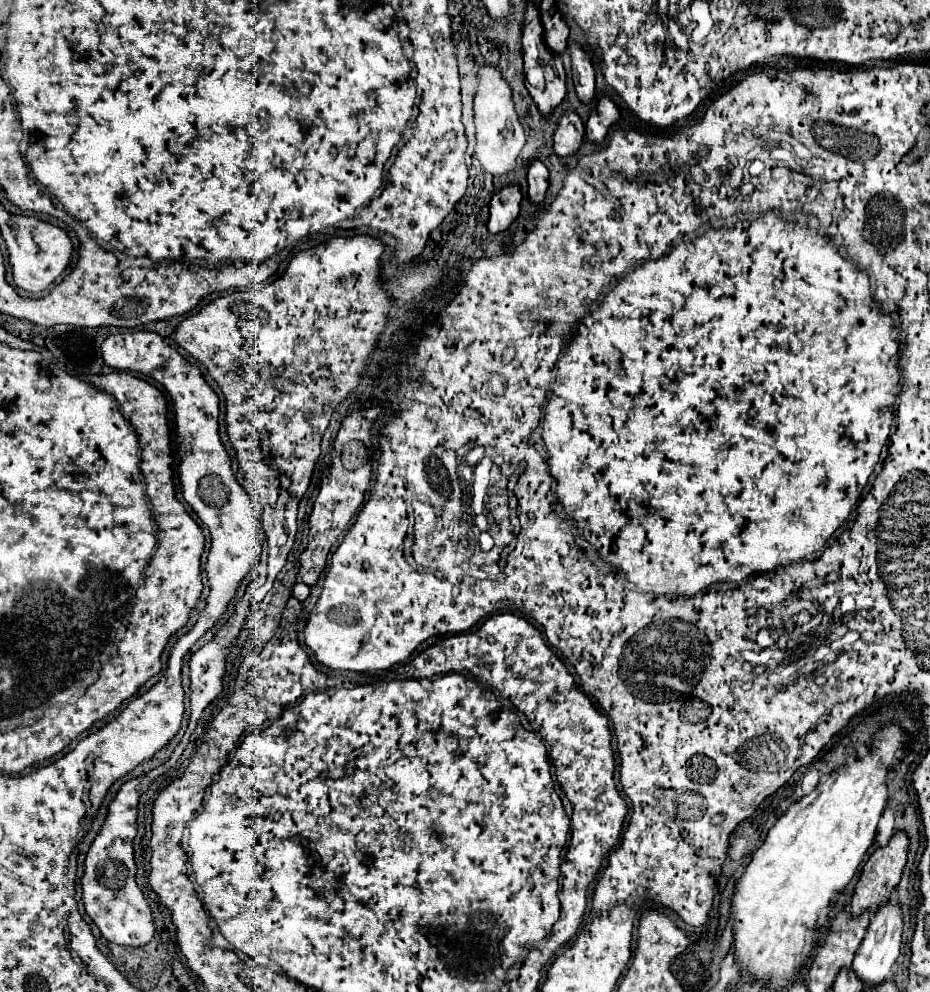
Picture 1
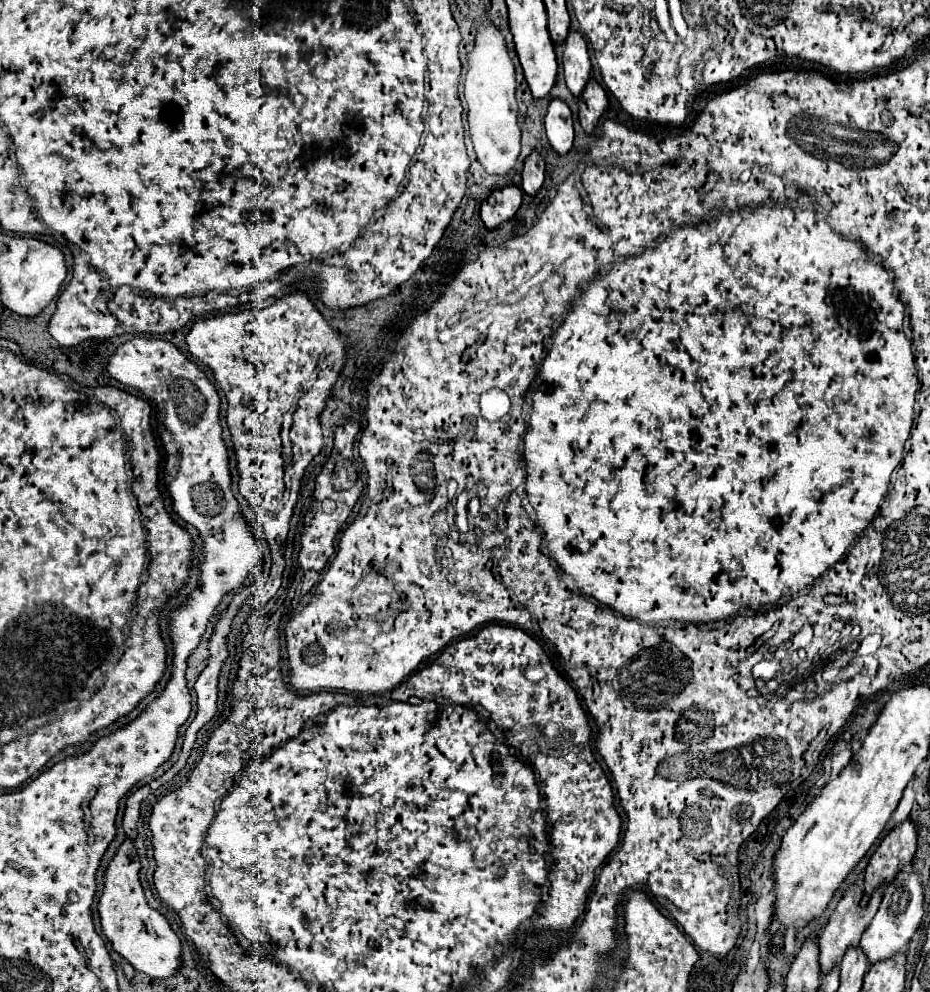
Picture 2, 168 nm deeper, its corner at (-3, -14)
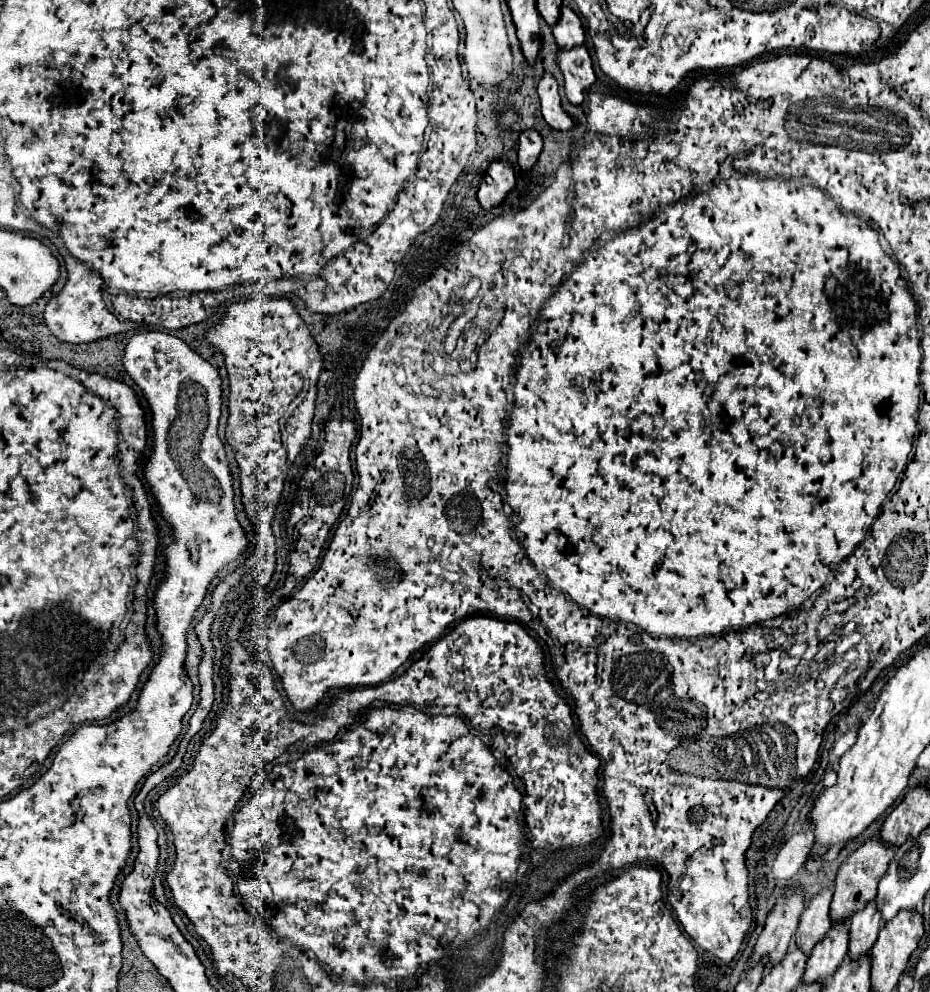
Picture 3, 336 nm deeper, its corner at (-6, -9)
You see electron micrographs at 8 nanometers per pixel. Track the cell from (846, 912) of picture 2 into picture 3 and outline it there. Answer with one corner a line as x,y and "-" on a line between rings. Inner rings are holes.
878,836
868,838
862,846
858,846
840,866
838,876
834,880
834,898
830,906
830,918
836,922
840,918
850,918
852,912
862,910
870,900
876,898
876,886
880,878
884,876
884,870
888,868
888,862
894,854
894,848
890,844
884,844

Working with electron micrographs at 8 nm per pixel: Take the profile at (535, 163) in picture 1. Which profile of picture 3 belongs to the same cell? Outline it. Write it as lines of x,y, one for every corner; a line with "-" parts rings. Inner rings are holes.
524,130
518,138
518,164
522,170
530,170
542,152
542,136
538,130

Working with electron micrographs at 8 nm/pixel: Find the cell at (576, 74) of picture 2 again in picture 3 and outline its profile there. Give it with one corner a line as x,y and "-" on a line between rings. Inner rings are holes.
566,6
560,8
560,20
556,22
556,26
552,28
554,40
558,46
564,48
576,48
584,44
584,28
582,28
582,20
578,18
578,14

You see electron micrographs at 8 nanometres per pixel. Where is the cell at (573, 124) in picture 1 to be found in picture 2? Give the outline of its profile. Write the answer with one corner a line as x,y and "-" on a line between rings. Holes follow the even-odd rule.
553,99
549,103
549,111
545,115
545,129
547,129
547,139
551,147
559,155
567,155
573,147
575,129
573,129
571,109
561,99

